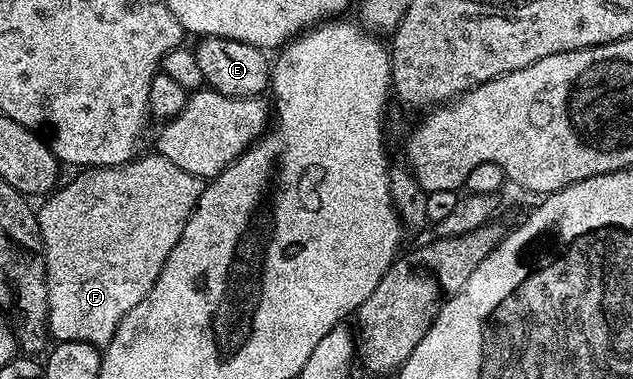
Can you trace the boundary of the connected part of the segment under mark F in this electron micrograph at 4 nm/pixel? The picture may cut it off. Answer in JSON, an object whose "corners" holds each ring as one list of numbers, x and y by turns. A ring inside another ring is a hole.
{"corners":[[152,155,134,158,118,168,82,171,70,184,62,183,39,208,37,221,45,243,49,295,47,328,54,341,109,344,123,317,147,298,151,286,155,286,155,278,159,278,159,270,167,262,167,254,175,250,175,242,179,242,183,226,187,226,199,202,203,181,199,176,187,174,187,170,179,170,166,156]]}

